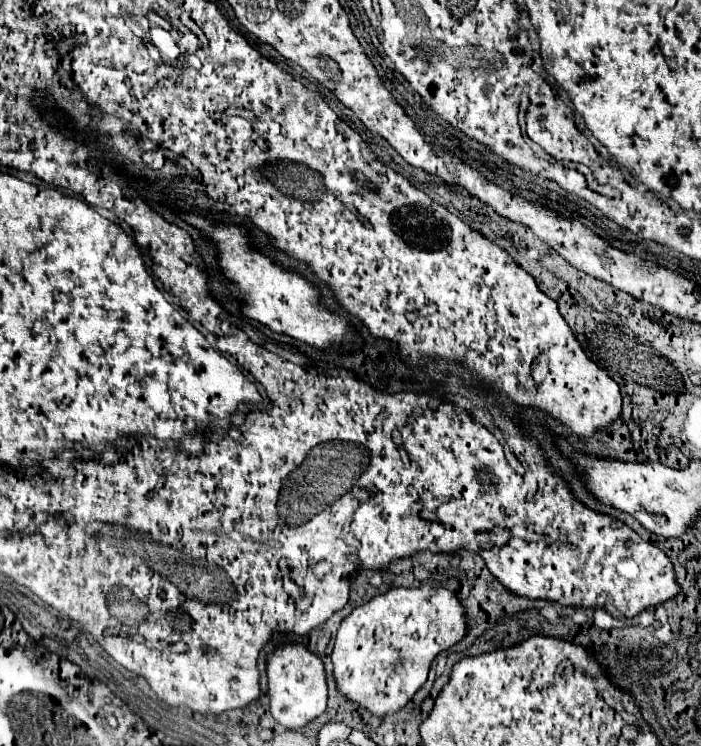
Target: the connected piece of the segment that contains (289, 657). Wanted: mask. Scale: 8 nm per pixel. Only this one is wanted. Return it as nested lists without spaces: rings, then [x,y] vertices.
[[[302,643],[278,645],[266,659],[266,675],[268,675],[270,713],[284,727],[288,729],[304,727],[314,717],[324,713],[328,701],[326,669],[322,659]]]

